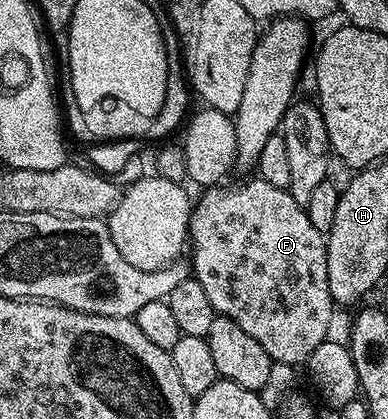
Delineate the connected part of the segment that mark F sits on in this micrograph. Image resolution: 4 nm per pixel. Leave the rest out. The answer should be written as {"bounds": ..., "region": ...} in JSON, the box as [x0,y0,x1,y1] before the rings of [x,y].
{"bounds":[189,177,333,364],"region":[[[252,177],[248,183],[239,183],[236,187],[227,187],[228,185],[216,185],[208,187],[202,192],[203,196],[197,199],[191,213],[191,226],[189,228],[189,267],[193,272],[193,277],[201,281],[205,293],[209,297],[209,302],[213,304],[216,315],[224,315],[226,319],[232,319],[276,364],[279,363],[299,363],[306,364],[307,358],[323,342],[329,339],[327,330],[331,327],[331,310],[333,304],[331,294],[329,293],[329,281],[327,280],[327,241],[324,232],[313,229],[313,223],[309,221],[304,204],[293,201],[291,192],[285,187],[269,185],[269,181],[258,177]]]}

